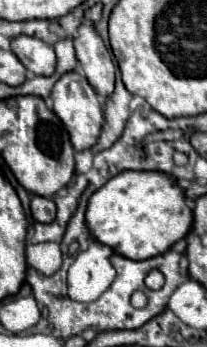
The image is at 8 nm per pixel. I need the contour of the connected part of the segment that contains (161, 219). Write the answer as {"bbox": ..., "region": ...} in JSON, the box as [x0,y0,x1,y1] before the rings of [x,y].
{"bbox":[86,171,190,261],"region":[[[122,171],[88,199],[86,227],[98,243],[108,245],[114,253],[142,261],[162,255],[182,239],[190,231],[190,213],[184,203],[184,191],[164,173]]]}

